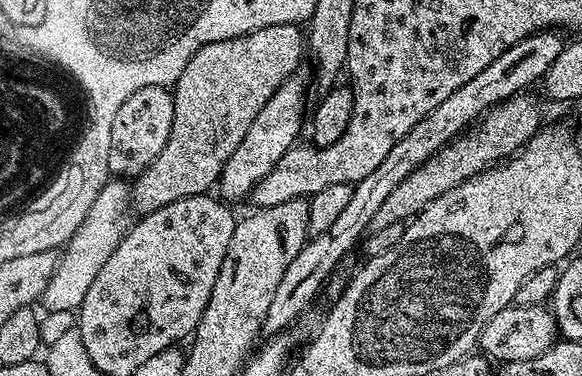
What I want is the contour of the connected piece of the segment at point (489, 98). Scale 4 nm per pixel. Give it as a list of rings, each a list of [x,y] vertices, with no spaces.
[[[545,31],[542,33],[532,33],[526,39],[514,43],[486,71],[478,71],[470,83],[462,83],[454,95],[449,95],[439,107],[434,107],[422,123],[414,123],[410,131],[398,143],[394,143],[394,148],[390,150],[390,155],[366,175],[366,179],[357,181],[352,186],[350,195],[350,204],[339,213],[337,221],[322,235],[317,237],[309,236],[304,242],[302,251],[294,255],[294,260],[290,262],[290,267],[286,267],[282,274],[282,280],[278,283],[278,288],[274,291],[274,300],[270,302],[270,307],[266,311],[266,319],[262,319],[262,334],[265,338],[277,337],[280,333],[289,332],[292,324],[311,307],[316,301],[316,296],[322,293],[327,286],[329,277],[337,272],[336,267],[340,260],[355,247],[356,243],[368,233],[368,224],[370,219],[374,219],[374,211],[386,203],[390,191],[410,175],[426,159],[430,159],[438,150],[455,141],[461,136],[473,123],[480,120],[488,110],[500,105],[506,99],[531,90],[531,85],[539,82],[546,71],[558,59],[558,55],[564,49],[565,38],[560,38],[561,34],[556,31]]]

